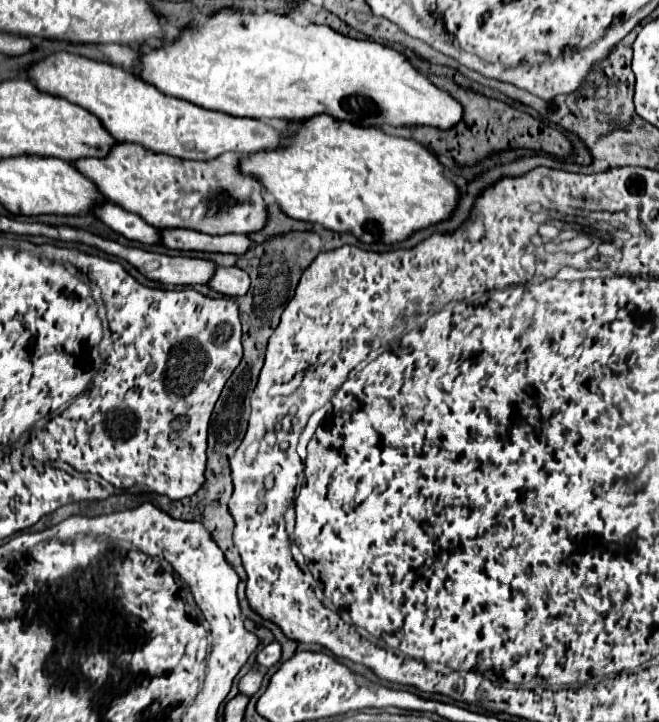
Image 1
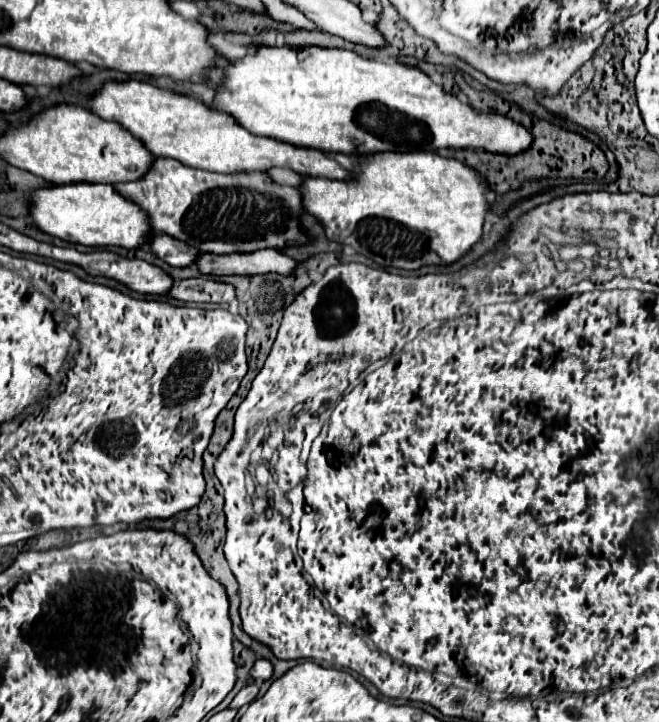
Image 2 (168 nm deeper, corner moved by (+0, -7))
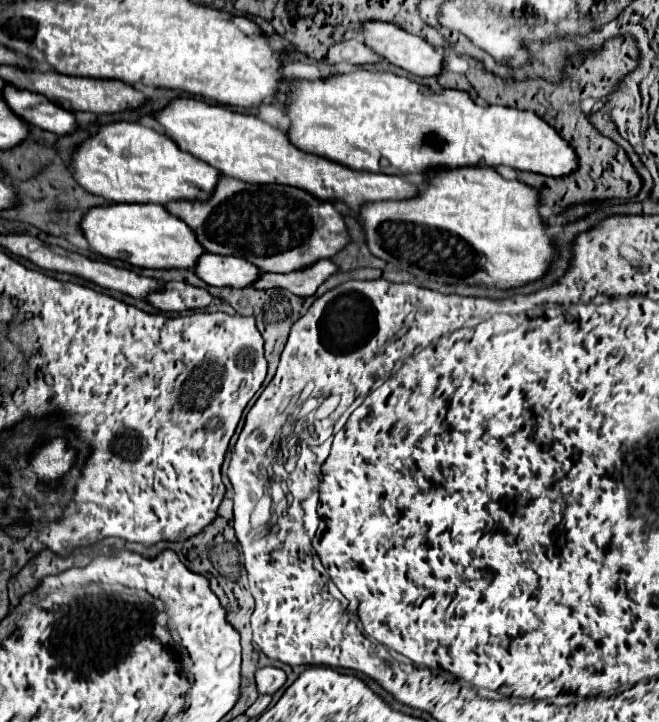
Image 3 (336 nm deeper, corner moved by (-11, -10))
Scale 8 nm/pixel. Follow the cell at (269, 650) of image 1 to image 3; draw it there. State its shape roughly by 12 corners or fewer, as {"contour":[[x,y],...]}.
{"contour":[[273,666],[259,668],[259,694],[275,694],[285,684],[285,672]]}

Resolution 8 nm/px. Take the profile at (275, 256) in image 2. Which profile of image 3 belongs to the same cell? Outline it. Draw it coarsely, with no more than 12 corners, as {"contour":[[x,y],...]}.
{"contour":[[331,260],[289,274],[263,274],[255,288],[313,296],[337,272]]}

